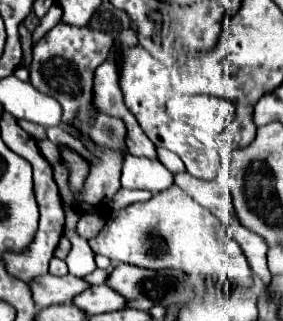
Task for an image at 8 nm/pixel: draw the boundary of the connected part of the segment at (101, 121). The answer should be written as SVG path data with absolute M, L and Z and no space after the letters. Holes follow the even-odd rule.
M58 23L32 47L30 83L40 93L54 97L62 105L63 119L66 123L74 123L100 145L108 145L112 149L122 149L124 135L126 135L124 123L116 117L92 113L94 69L110 55L112 45L114 45L114 39L108 31L90 29L90 27L70 27L70 25ZM48 61L50 61L50 81L48 81L48 71L46 71Z

